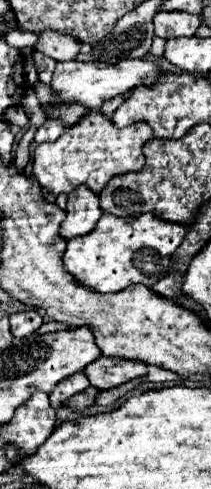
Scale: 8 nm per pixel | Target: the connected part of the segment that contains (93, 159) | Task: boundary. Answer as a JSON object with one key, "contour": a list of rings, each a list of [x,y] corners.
{"contour":[[[90,111],[80,123],[66,129],[60,139],[36,147],[32,173],[42,189],[52,195],[72,193],[80,185],[86,185],[90,191],[100,195],[112,177],[140,171],[144,167],[142,147],[148,139],[152,139],[148,123],[132,123],[126,129],[118,129],[100,111]]]}

